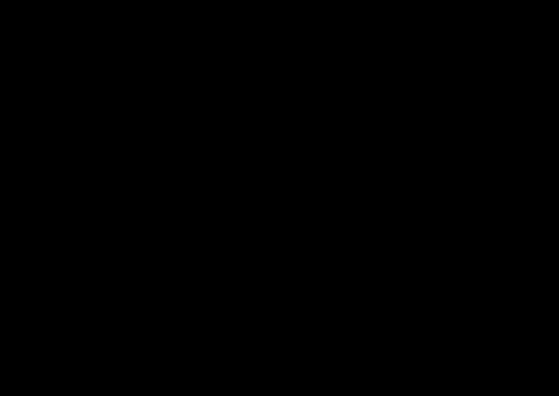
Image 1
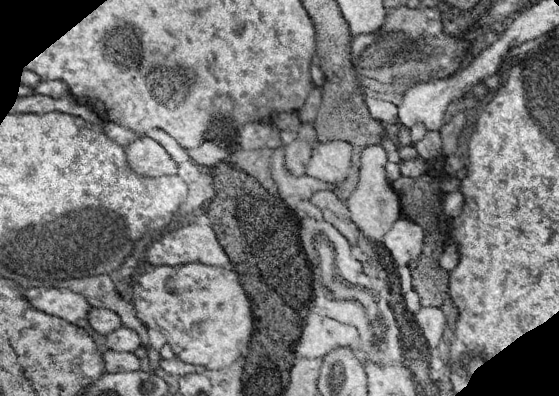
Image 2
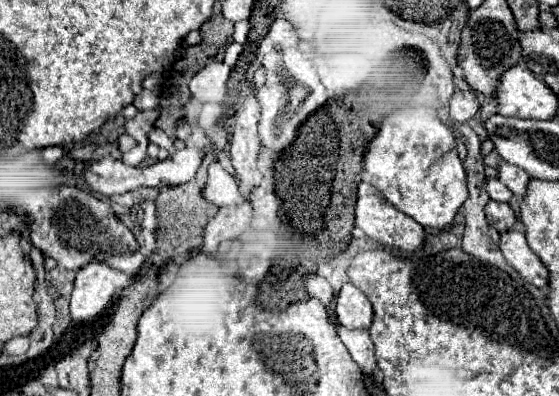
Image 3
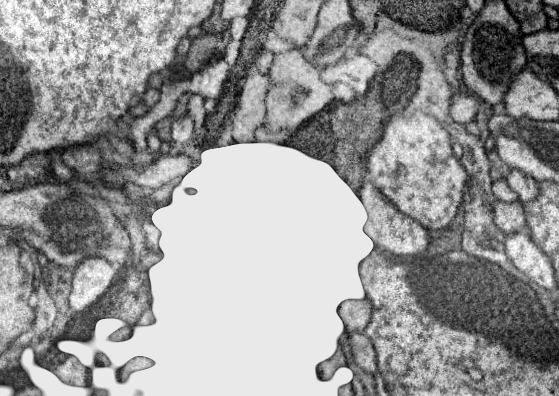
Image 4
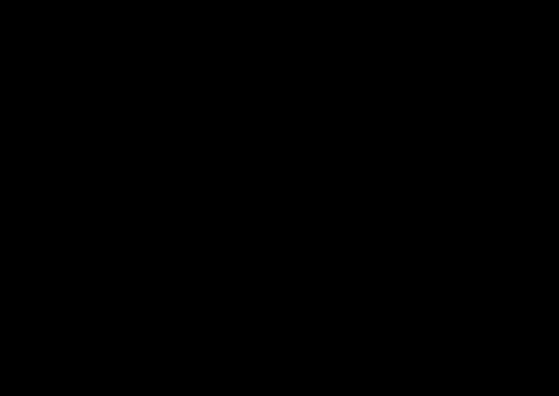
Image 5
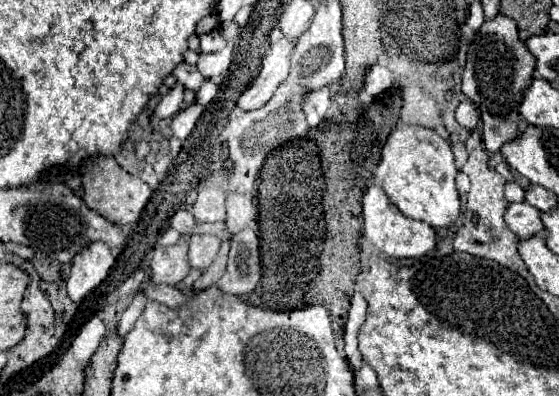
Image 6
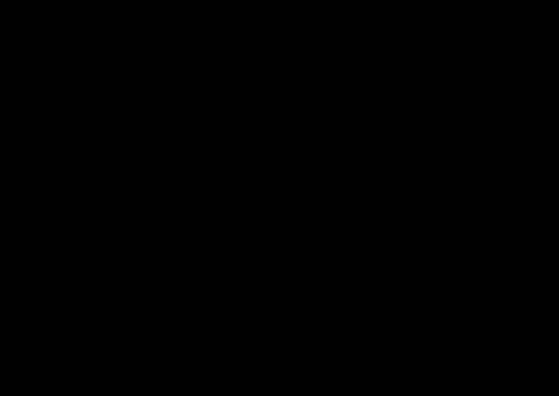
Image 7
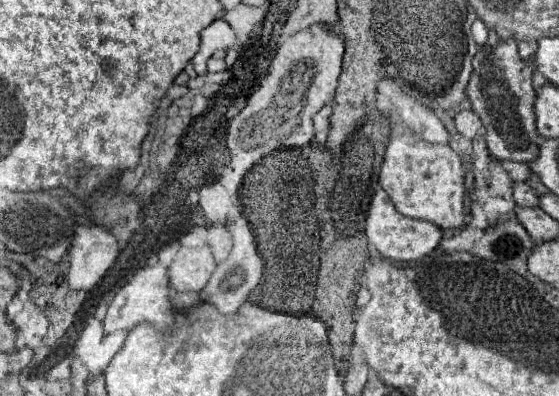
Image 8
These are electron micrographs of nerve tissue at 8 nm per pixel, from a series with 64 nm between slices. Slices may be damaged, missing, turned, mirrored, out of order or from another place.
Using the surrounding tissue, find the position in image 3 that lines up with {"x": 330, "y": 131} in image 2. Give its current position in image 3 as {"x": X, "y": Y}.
{"x": 198, "y": 218}

